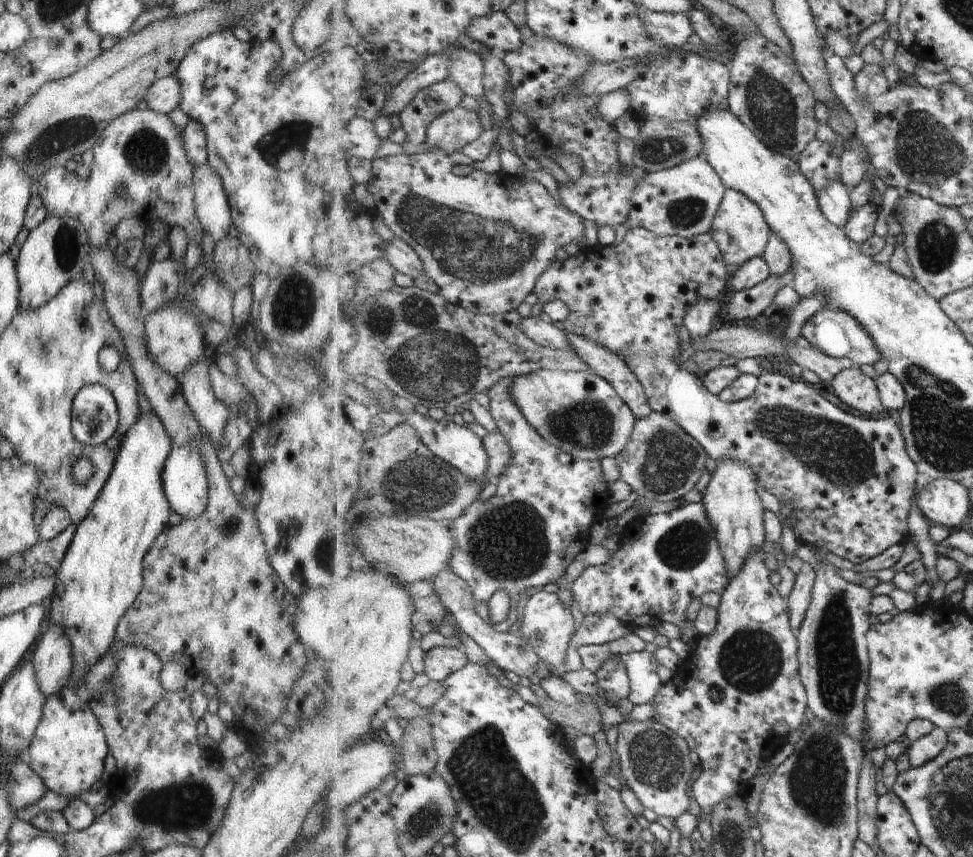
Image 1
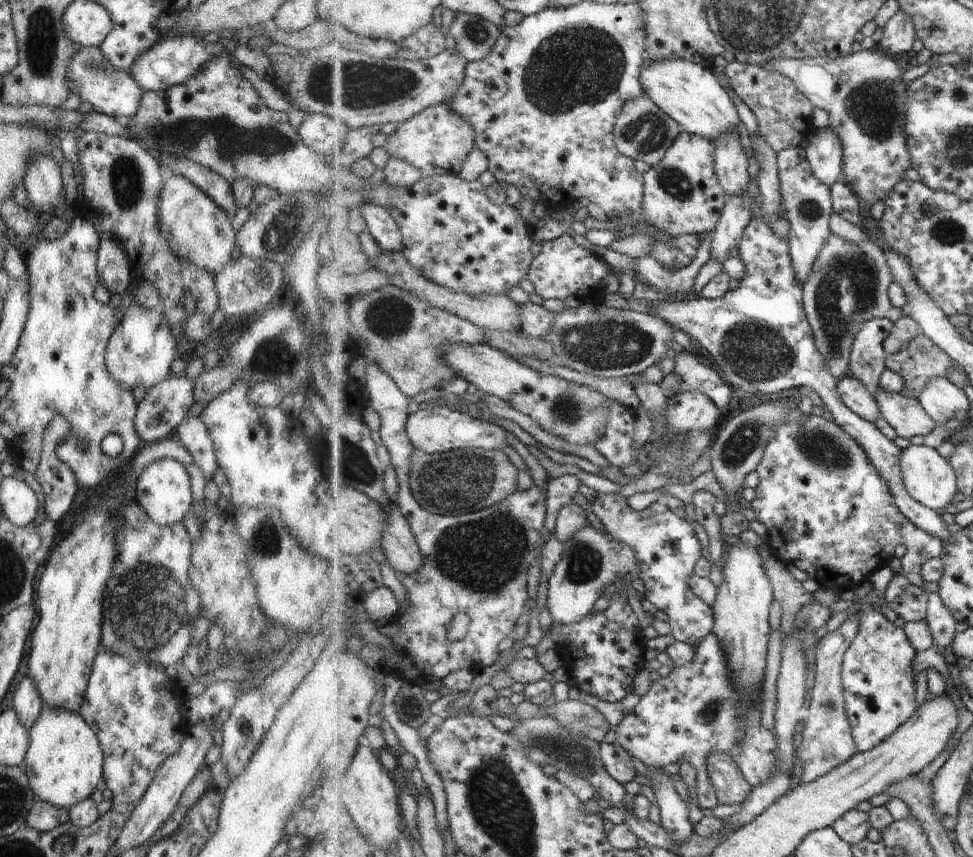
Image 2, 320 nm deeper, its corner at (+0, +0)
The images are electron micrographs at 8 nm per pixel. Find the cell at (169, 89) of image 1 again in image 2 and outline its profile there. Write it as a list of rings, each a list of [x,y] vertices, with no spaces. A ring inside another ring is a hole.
[[[98,46],[79,47],[67,61],[66,89],[75,92],[79,96],[80,103],[91,104],[93,111],[127,120],[135,109],[138,109],[140,98],[145,91],[137,86],[135,79],[126,69],[116,69],[103,64],[104,56]]]

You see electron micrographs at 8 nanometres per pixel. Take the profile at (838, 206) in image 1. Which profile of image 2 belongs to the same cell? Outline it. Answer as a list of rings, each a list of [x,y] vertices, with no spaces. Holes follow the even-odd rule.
[[[825,127],[809,136],[809,144],[805,148],[813,174],[826,185],[834,185],[843,178],[843,149],[838,134]]]

